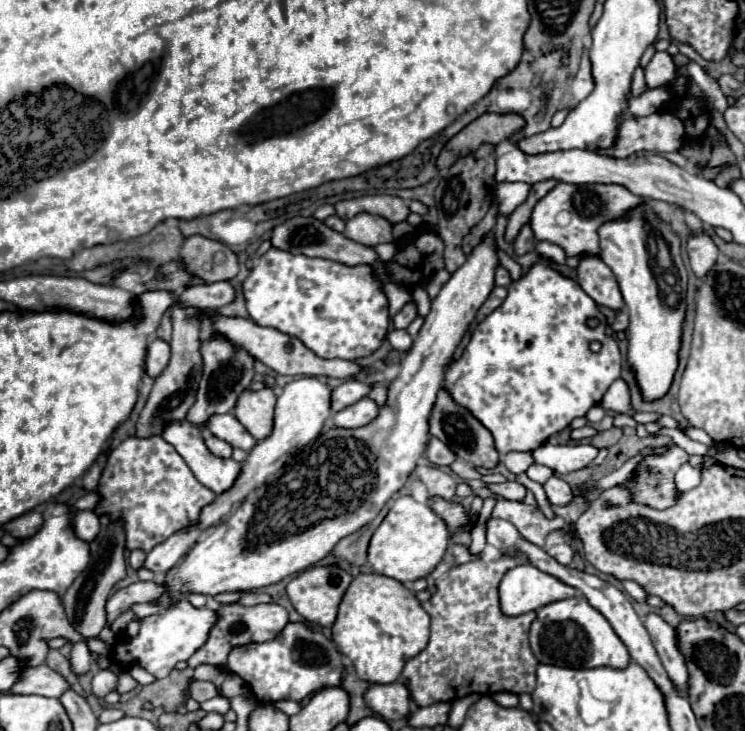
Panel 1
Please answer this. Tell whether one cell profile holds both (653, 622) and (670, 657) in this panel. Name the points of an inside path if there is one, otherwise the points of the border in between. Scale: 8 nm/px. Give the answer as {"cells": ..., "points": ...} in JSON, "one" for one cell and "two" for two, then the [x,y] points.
{"cells":"one","points":[[664,639]]}

